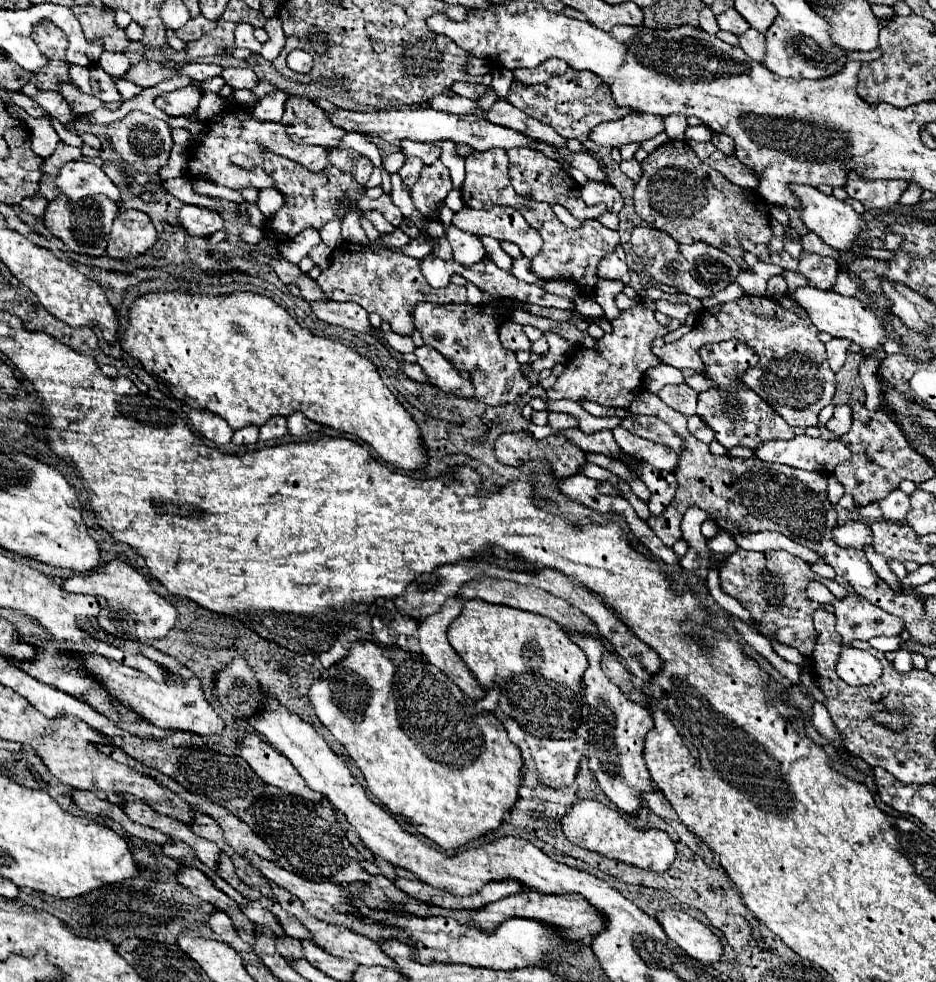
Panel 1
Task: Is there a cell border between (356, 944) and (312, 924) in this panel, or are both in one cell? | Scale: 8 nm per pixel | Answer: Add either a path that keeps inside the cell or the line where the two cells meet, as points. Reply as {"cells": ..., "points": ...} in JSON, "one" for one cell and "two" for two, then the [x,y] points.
{"cells":"one","points":[[334,942]]}

